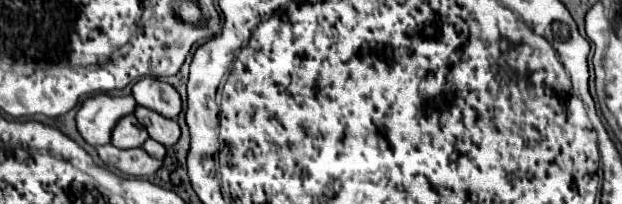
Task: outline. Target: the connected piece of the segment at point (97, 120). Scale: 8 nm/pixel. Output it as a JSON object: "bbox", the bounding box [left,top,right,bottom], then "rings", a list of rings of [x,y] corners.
{"bbox":[77,93,137,145],"rings":[[[101,93],[89,97],[77,111],[77,129],[89,145],[107,145],[111,143],[111,133],[117,121],[133,113],[135,107],[137,103],[131,95],[117,97]]]}

